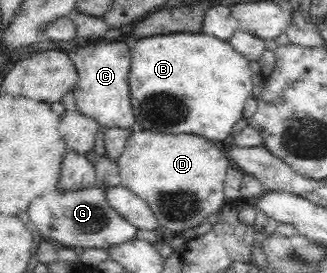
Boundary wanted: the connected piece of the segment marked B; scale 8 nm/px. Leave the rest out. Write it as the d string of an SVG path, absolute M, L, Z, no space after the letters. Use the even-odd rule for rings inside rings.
M172 32L131 41L129 90L135 122L144 130L166 134L203 136L210 141L230 136L232 126L242 118L246 99L253 94L249 60L227 41L204 32Z

